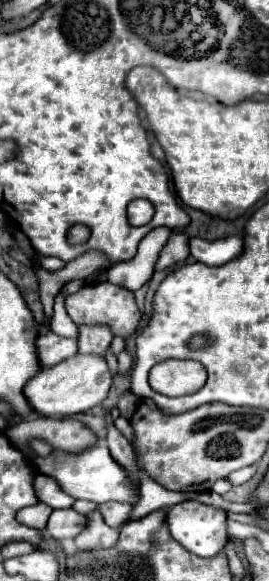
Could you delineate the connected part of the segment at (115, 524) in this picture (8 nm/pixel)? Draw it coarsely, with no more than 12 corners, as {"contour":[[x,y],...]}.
{"contour":[[100,504],[104,522],[120,528],[130,520],[132,504]]}

